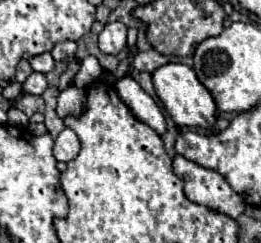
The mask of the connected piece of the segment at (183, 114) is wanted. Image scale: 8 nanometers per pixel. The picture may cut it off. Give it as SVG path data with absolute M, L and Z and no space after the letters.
M166 64L160 66L152 74L152 82L156 88L158 98L162 100L166 112L178 126L188 126L188 128L202 128L206 134L214 134L216 126L216 104L208 88L196 78L194 70L184 66L184 64Z

